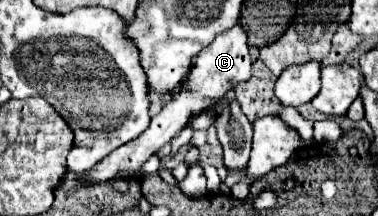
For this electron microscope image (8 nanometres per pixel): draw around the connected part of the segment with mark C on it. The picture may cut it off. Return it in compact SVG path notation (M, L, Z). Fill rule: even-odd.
M235 24L225 34L219 34L211 42L211 46L207 46L205 50L199 52L199 56L195 58L195 64L187 76L187 82L181 86L181 92L175 94L173 100L157 116L151 118L149 128L135 140L119 146L115 152L111 152L103 162L99 162L91 170L91 174L89 174L91 182L97 182L97 184L107 182L115 174L137 176L141 166L147 162L147 158L157 154L167 142L171 142L171 138L175 138L189 124L189 118L193 114L201 114L203 110L211 108L215 102L219 102L231 88L235 88L241 82L247 82L247 78L251 78L251 72L253 72L253 62L249 56L247 34L243 32L241 24Z

